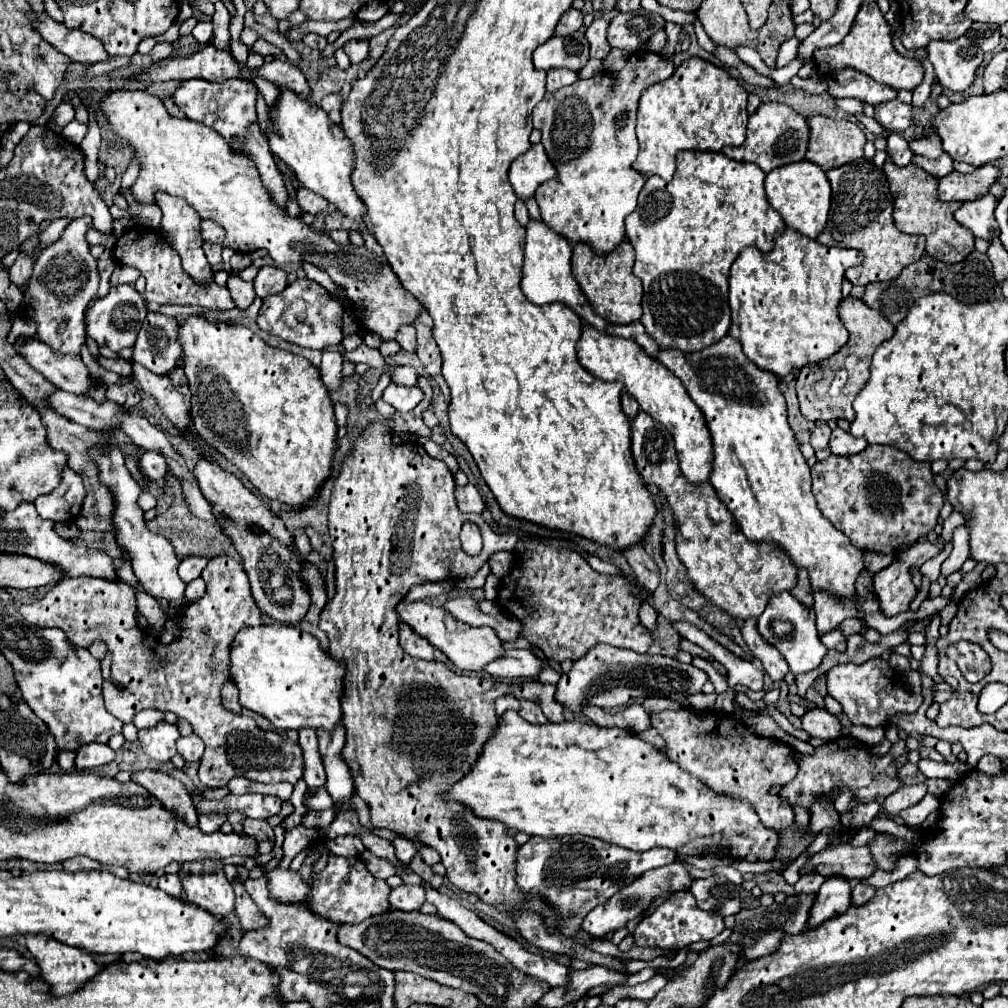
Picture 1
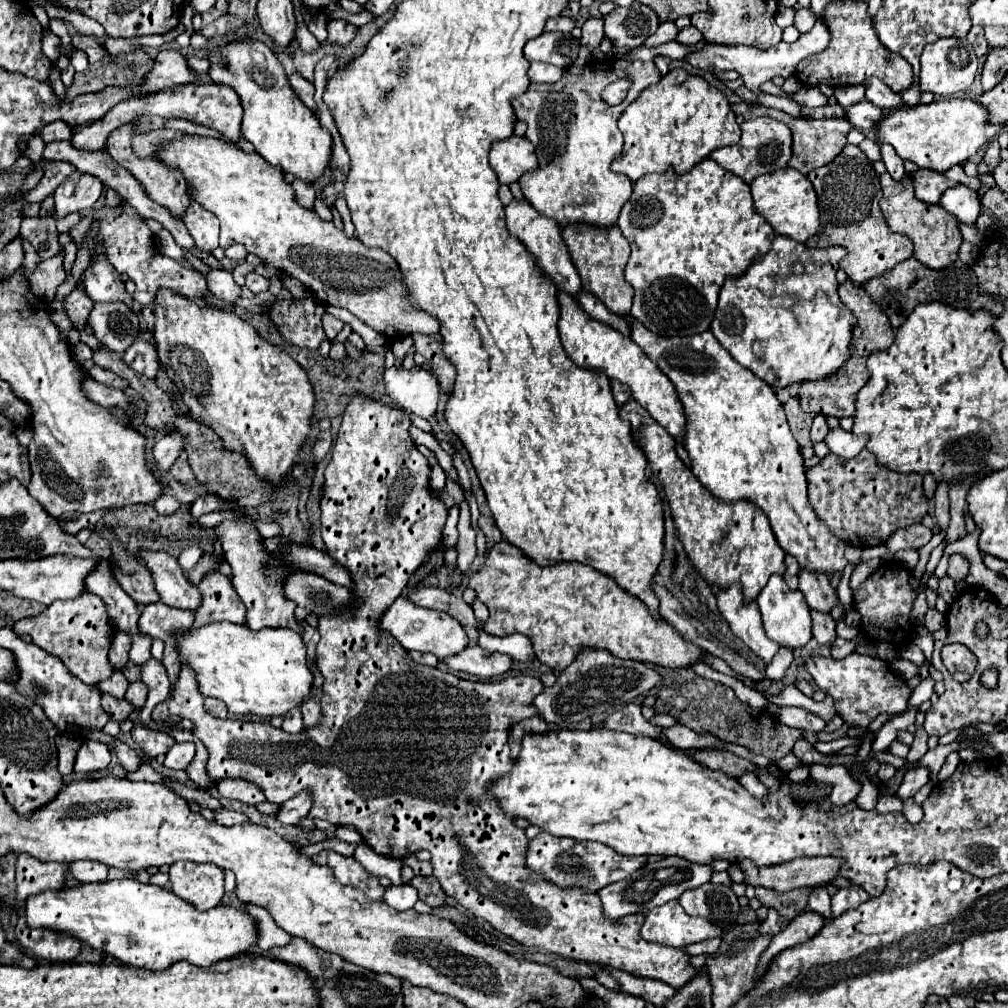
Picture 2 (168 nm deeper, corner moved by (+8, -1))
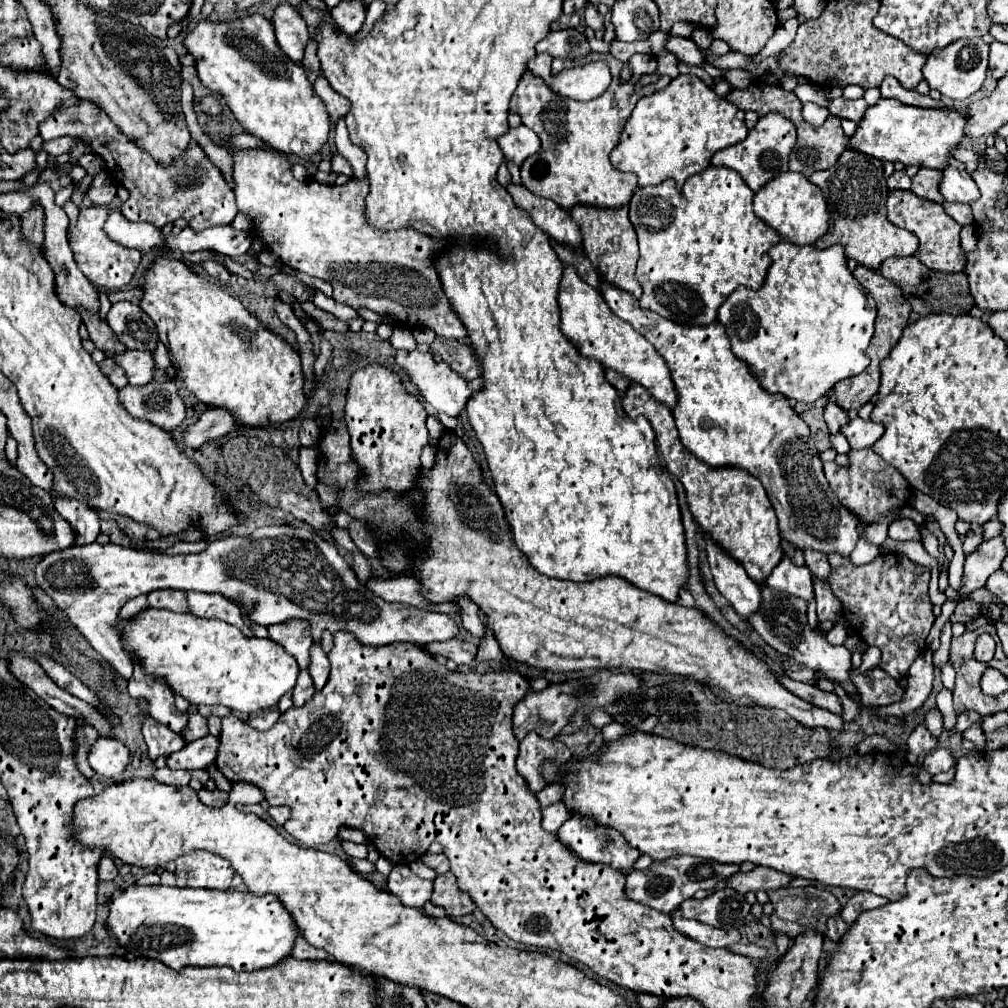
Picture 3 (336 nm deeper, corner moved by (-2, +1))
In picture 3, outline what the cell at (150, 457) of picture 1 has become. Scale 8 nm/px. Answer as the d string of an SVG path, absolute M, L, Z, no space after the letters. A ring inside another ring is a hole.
M213 408L213 410L203 412L195 424L185 428L183 442L187 448L199 450L203 444L207 444L211 440L219 440L219 438L235 432L237 428L239 428L239 424L235 424L235 420L231 420L231 416L227 416L227 412Z

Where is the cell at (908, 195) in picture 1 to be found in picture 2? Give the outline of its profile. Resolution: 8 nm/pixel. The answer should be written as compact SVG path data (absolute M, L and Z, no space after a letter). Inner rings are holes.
M887 172L881 176L883 186L883 198L881 198L881 210L883 216L893 232L905 234L915 244L915 258L923 262L923 266L931 266L933 270L941 270L949 266L953 260L957 260L957 250L963 242L961 232L957 228L957 220L945 212L939 204L927 204L915 198L913 194L913 178L905 176L901 182L895 182Z

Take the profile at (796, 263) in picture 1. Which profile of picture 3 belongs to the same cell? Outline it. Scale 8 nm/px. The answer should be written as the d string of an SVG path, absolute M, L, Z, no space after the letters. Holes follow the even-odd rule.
M781 240L779 246L770 249L769 255L773 264L763 286L759 290L745 290L739 286L721 304L717 320L727 328L733 354L751 366L767 392L783 394L791 400L813 402L831 390L835 382L857 376L869 366L865 350L873 336L877 306L849 272L843 246L819 250L813 244L799 246Z

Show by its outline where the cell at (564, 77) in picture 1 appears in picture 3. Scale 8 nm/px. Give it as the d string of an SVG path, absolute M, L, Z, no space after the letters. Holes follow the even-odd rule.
M537 54L537 56L527 64L527 68L529 68L535 76L539 76L539 78L547 78L547 76L551 76L551 62L553 62L551 56L547 56L547 54Z

